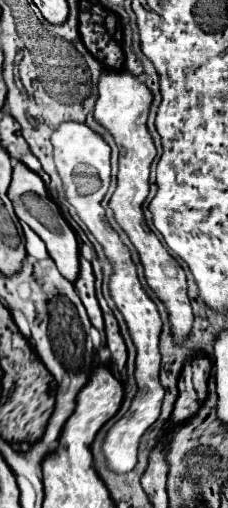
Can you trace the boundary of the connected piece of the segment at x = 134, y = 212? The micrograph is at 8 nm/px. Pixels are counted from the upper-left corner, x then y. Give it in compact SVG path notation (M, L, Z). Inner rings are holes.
M103 68L99 76L99 98L95 103L95 118L113 134L117 146L119 146L119 176L117 176L117 190L111 196L111 210L115 212L117 224L125 230L133 246L137 248L141 256L141 264L145 268L147 284L153 288L153 292L161 298L161 302L169 310L169 320L173 326L173 340L181 344L191 330L193 324L193 312L187 296L187 282L185 272L179 266L179 262L163 248L159 238L149 230L143 218L143 202L149 194L149 166L157 154L157 148L153 144L153 138L147 130L147 116L149 106L153 102L151 90L137 80L129 70L109 70Z

